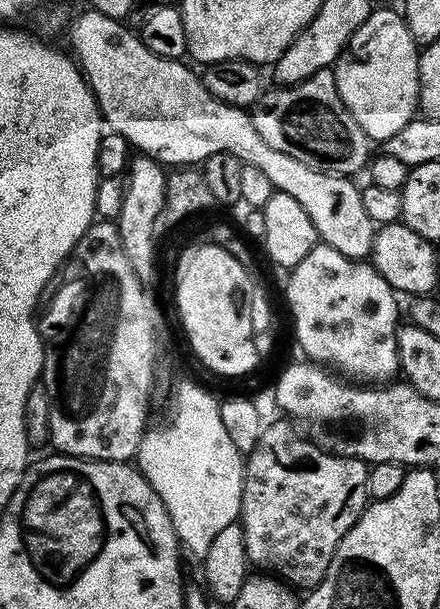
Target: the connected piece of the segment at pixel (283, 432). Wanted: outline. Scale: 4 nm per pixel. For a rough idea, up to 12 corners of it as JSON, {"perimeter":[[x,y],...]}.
{"perimeter":[[291,420],[247,454],[249,566],[307,591],[369,506],[370,465]]}

